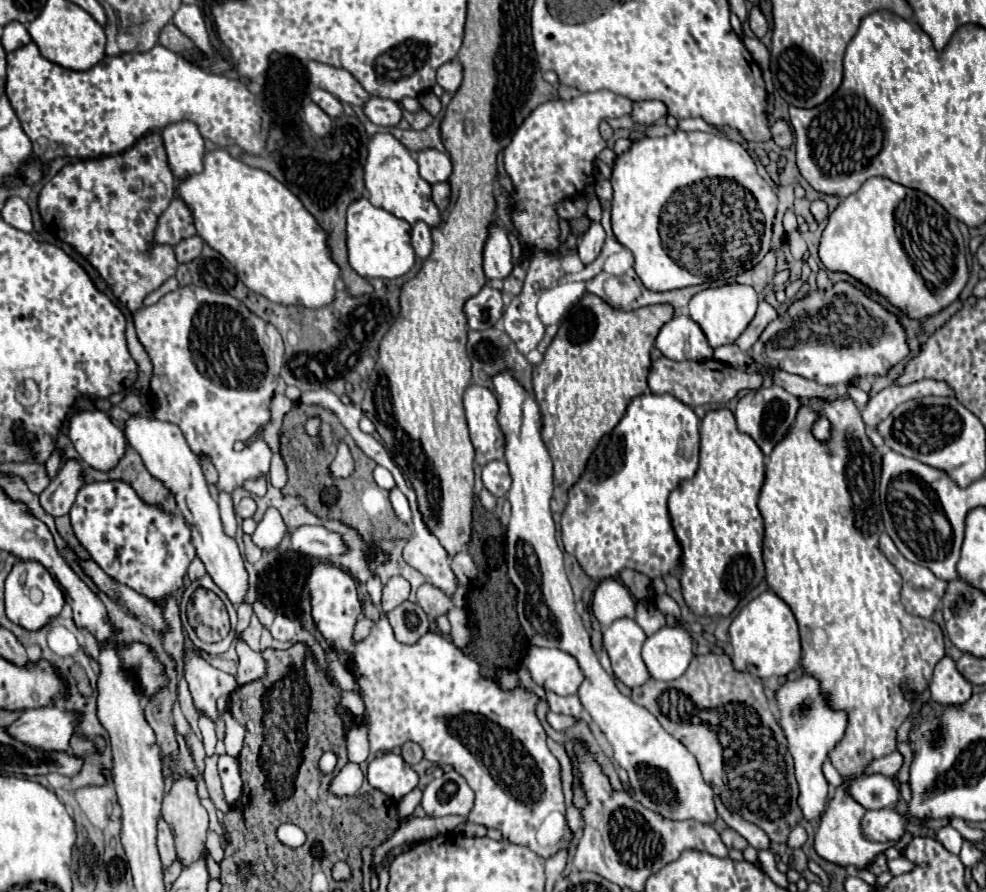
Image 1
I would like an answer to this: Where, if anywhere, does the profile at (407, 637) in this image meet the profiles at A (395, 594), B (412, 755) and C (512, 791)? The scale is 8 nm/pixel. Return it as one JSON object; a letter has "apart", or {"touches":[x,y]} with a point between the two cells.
{"A":{"touches":[396,606]},"B":"apart","C":{"touches":[395,635]}}

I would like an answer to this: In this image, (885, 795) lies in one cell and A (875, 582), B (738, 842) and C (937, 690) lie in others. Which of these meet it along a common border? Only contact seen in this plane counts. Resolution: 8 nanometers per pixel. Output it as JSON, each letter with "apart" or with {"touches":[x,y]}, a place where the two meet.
{"A":{"touches":[856,778]},"B":"apart","C":"apart"}

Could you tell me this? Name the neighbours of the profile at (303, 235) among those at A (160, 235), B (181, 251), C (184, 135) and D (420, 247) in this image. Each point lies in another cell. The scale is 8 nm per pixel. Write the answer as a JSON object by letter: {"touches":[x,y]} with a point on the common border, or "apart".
{"A":{"touches":[189,212]},"B":{"touches":[200,237]},"C":{"touches":[196,172]},"D":"apart"}

